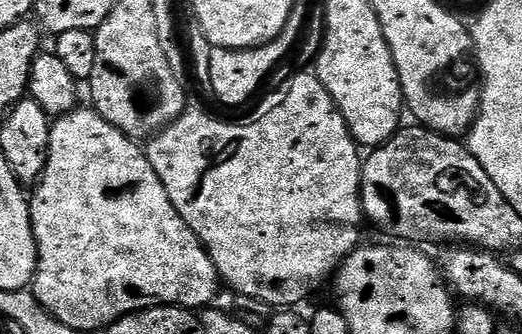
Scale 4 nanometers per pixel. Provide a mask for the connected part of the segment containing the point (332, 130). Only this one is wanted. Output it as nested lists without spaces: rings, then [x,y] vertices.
[[[318,74],[294,75],[290,76],[291,84],[283,95],[283,104],[273,108],[268,115],[261,116],[256,123],[222,123],[219,119],[210,119],[203,111],[188,109],[145,143],[149,165],[153,165],[161,185],[165,185],[165,193],[169,193],[169,201],[173,201],[177,213],[181,213],[189,229],[193,229],[195,236],[203,242],[203,248],[209,253],[220,280],[247,299],[256,299],[259,303],[275,307],[271,309],[298,308],[298,303],[305,302],[327,278],[328,282],[338,272],[340,265],[355,252],[355,248],[360,246],[359,230],[365,227],[363,202],[359,196],[363,172],[361,148],[349,133],[345,117],[341,117],[333,97],[329,97],[325,85],[321,85]]]

